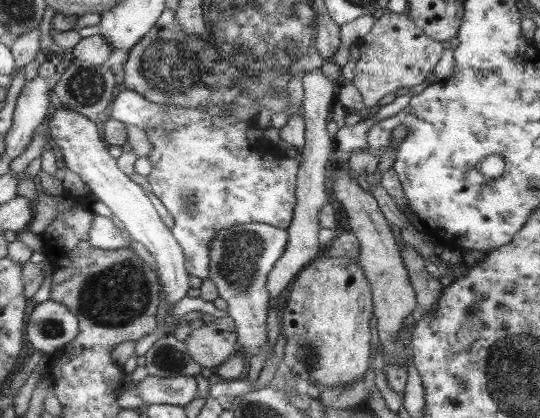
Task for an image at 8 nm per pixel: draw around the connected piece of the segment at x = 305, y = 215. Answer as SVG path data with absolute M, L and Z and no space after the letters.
M321 68L304 74L301 84L303 87L301 105L303 107L302 115L305 126L305 144L300 150L300 163L297 167L296 203L293 207L293 219L290 220L286 228L288 244L280 259L273 266L273 270L267 280L267 290L275 299L280 291L286 287L287 283L292 282L304 267L314 261L314 255L323 248L317 240L317 235L321 228L317 215L320 208L331 201L329 195L326 194L324 181L328 177L329 155L331 155L331 151L334 148L333 140L328 137L328 131L326 131L326 123L330 119L331 106L336 98L335 84L323 76Z

